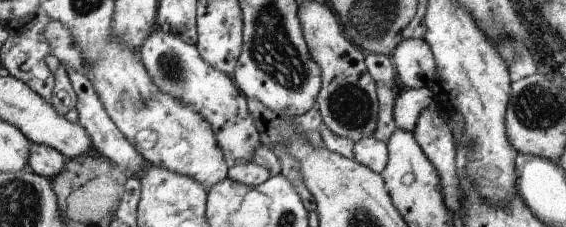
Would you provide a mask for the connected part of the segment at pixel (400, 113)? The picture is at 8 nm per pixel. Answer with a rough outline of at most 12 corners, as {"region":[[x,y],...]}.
{"region":[[436,89],[406,90],[393,107],[395,126],[413,132]]}

